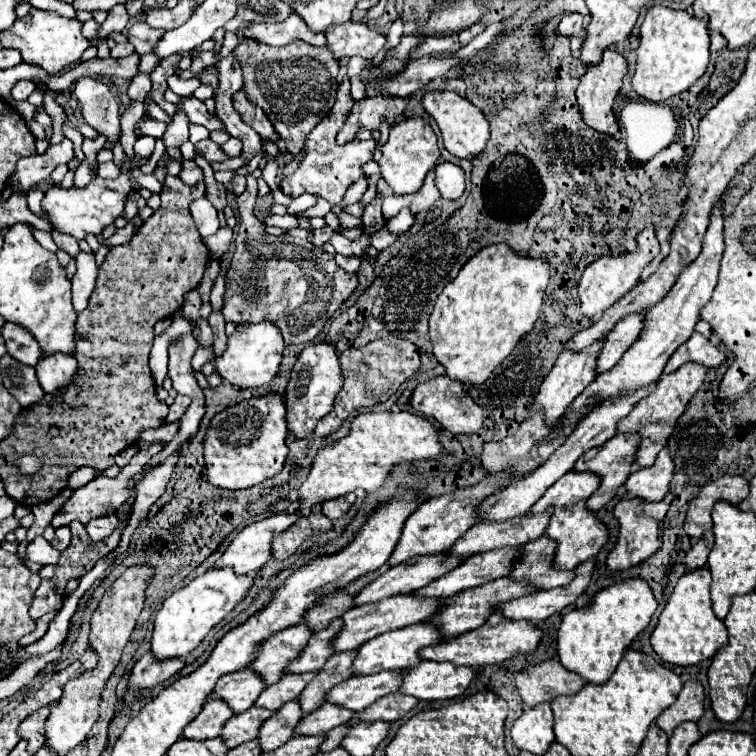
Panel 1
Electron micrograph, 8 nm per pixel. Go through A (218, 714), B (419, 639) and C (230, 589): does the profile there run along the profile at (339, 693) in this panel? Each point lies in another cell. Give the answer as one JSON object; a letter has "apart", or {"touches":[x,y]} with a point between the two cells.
{"A":"apart","B":{"touches":[376,672]},"C":"apart"}

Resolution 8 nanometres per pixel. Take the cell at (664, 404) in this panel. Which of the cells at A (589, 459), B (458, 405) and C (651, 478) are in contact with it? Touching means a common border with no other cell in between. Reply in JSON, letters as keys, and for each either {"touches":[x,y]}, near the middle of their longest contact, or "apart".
{"A":{"touches":[637,443]},"B":"apart","C":{"touches":[653,461]}}

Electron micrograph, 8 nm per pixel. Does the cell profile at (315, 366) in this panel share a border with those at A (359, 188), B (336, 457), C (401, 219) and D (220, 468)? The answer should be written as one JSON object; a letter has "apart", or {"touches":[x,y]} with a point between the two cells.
{"A":"apart","B":"apart","C":"apart","D":{"touches":[286,412]}}

